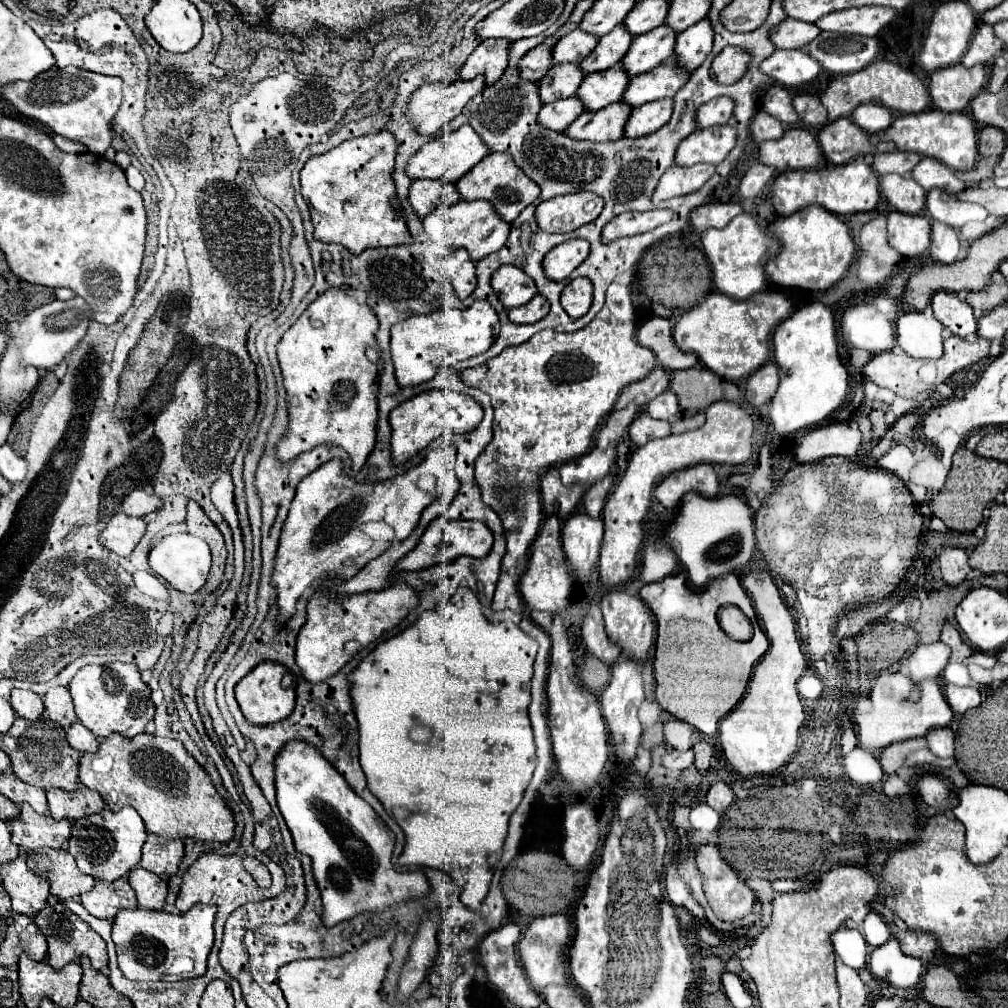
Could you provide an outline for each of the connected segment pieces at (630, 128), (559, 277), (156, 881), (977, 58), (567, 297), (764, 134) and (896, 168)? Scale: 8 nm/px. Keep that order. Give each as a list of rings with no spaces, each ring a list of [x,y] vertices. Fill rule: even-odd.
[[[672,97],[670,99],[656,99],[652,103],[636,107],[626,123],[624,135],[630,139],[636,139],[640,135],[648,135],[648,133],[658,131],[662,125],[668,123],[672,109],[674,109]]]
[[[570,239],[554,247],[544,257],[544,273],[552,281],[564,281],[590,253],[590,243],[586,239]]]
[[[136,867],[128,875],[128,883],[136,891],[138,905],[150,911],[160,911],[164,909],[166,903],[166,881],[158,875],[152,875],[150,871]]]
[[[980,25],[978,33],[970,41],[968,51],[962,57],[962,65],[964,67],[974,67],[976,63],[986,65],[1000,49],[1004,49],[1004,43],[994,35],[994,29],[990,25]]]
[[[576,277],[562,291],[562,307],[574,319],[588,313],[592,305],[592,283],[586,277]]]
[[[760,111],[760,113],[756,113],[756,117],[750,125],[750,133],[756,143],[768,141],[768,139],[780,139],[784,135],[784,125],[778,119],[774,119],[772,115],[766,115],[766,111]]]
[[[892,151],[892,153],[878,153],[874,155],[874,171],[878,175],[910,175],[912,169],[918,165],[922,157],[914,153],[904,153],[904,151]]]

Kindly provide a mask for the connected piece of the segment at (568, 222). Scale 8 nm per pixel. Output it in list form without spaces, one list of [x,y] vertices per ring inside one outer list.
[[[582,191],[552,197],[538,203],[536,221],[548,233],[568,233],[594,221],[604,209],[604,199],[596,193]]]

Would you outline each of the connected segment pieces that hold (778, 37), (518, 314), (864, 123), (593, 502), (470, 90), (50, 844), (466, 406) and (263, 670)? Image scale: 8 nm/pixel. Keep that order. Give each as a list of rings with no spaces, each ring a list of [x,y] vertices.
[[[786,19],[772,29],[772,41],[778,49],[802,49],[822,31],[814,23],[802,23],[796,19]]]
[[[534,295],[534,299],[524,303],[522,307],[510,309],[508,315],[514,323],[536,323],[536,321],[544,319],[548,315],[548,311],[550,311],[548,299],[542,295]]]
[[[866,103],[866,105],[856,107],[856,111],[852,113],[852,121],[868,133],[878,133],[878,131],[884,131],[886,127],[890,127],[892,115],[882,105]]]
[[[608,475],[606,479],[602,479],[602,483],[594,483],[594,487],[590,487],[584,495],[584,511],[592,517],[600,517],[602,509],[604,509],[604,503],[612,491],[616,483],[616,477],[614,475]]]
[[[484,75],[470,81],[456,81],[452,85],[426,83],[414,91],[406,117],[416,123],[422,135],[434,135],[444,123],[460,115],[464,105],[484,89]]]
[[[28,803],[20,805],[20,817],[10,821],[12,843],[24,851],[40,847],[64,849],[70,839],[70,821],[56,821],[50,815],[38,815]]]
[[[430,389],[410,397],[408,401],[400,403],[390,413],[390,427],[392,427],[392,459],[396,465],[406,463],[412,455],[424,449],[432,439],[440,437],[446,431],[466,433],[476,429],[482,421],[482,407],[466,393],[456,393],[452,389]]]
[[[262,661],[258,667],[254,667],[246,677],[240,679],[236,685],[236,699],[238,705],[250,723],[256,725],[268,725],[286,719],[292,709],[294,709],[294,699],[296,699],[296,685],[282,685],[282,677],[286,675],[286,667],[276,663],[276,661]]]

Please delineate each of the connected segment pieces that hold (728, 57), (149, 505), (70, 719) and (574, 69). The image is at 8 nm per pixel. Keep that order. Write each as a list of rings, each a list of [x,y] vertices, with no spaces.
[[[726,47],[716,55],[712,63],[712,77],[722,85],[732,85],[748,71],[750,59],[752,55],[746,49]]]
[[[136,489],[132,491],[124,501],[122,501],[122,511],[130,517],[144,517],[148,513],[154,513],[158,509],[162,509],[164,503],[162,499],[158,499],[156,495],[146,493],[144,489]]]
[[[56,687],[56,689],[48,691],[42,699],[44,699],[46,715],[52,721],[62,725],[64,729],[68,729],[70,725],[76,723],[76,713],[74,713],[74,705],[72,705],[72,697],[70,697],[68,689]]]
[[[556,63],[548,71],[548,75],[540,81],[542,103],[552,103],[558,99],[572,97],[578,91],[582,79],[584,75],[578,63]]]

